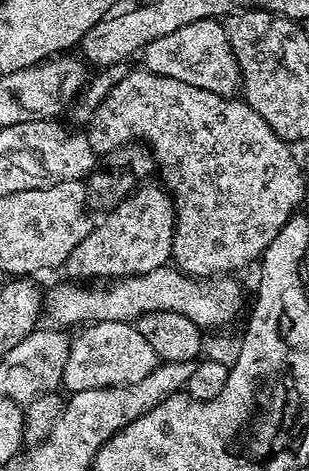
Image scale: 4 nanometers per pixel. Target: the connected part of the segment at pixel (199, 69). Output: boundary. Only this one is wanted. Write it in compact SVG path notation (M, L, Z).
M213 18L210 20L190 22L190 26L182 26L178 30L174 30L174 34L166 34L162 38L158 38L154 42L147 44L142 50L143 56L143 67L147 71L158 74L159 76L174 78L180 82L186 82L190 86L198 86L204 90L210 90L219 96L229 98L235 97L241 91L240 67L234 58L232 47L228 41L228 29L219 19Z

